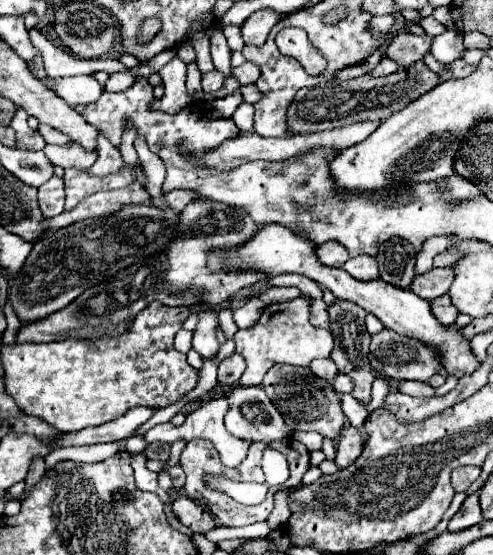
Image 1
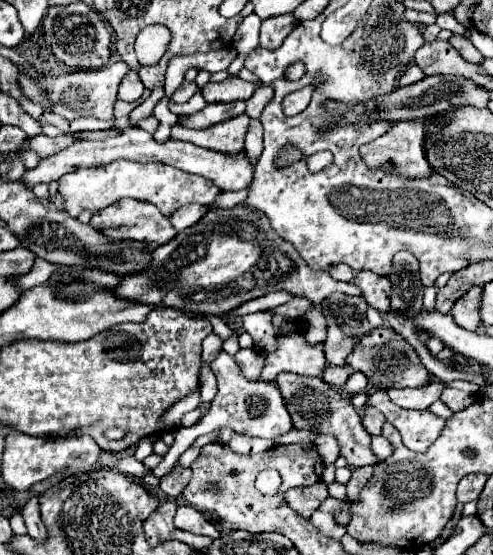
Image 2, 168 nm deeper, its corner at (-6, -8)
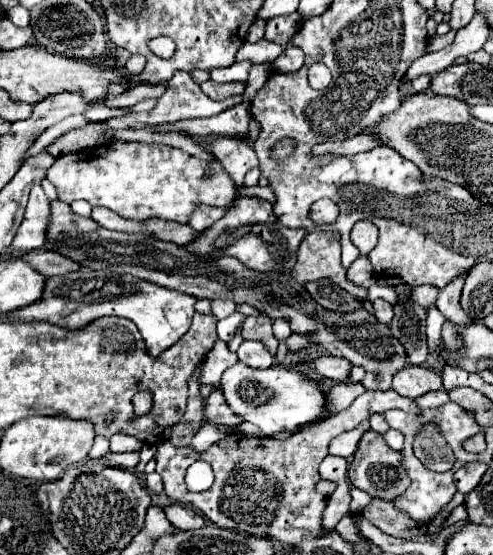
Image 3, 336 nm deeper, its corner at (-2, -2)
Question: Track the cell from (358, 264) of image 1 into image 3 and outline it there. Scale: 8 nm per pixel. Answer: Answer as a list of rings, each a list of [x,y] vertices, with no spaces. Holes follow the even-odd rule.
[[[375,299],[375,301],[373,301],[373,313],[375,313],[375,317],[377,317],[381,323],[391,323],[393,305],[389,305],[389,303],[383,301],[383,299]]]

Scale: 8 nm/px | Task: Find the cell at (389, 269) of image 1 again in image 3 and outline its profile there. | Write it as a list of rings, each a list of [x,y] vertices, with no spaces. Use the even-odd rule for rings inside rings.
[[[409,285],[395,287],[399,293],[399,303],[395,305],[395,317],[391,321],[391,333],[399,339],[399,343],[407,351],[407,359],[411,365],[425,365],[427,359],[427,337],[425,337],[425,309],[417,303],[409,301]]]

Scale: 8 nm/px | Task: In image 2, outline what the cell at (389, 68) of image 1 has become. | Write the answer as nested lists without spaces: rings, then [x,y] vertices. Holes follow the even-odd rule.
[[[409,65],[407,69],[405,69],[405,73],[399,77],[399,85],[411,85],[411,83],[417,83],[419,79],[423,79],[425,77],[425,73],[417,67],[417,65]]]

